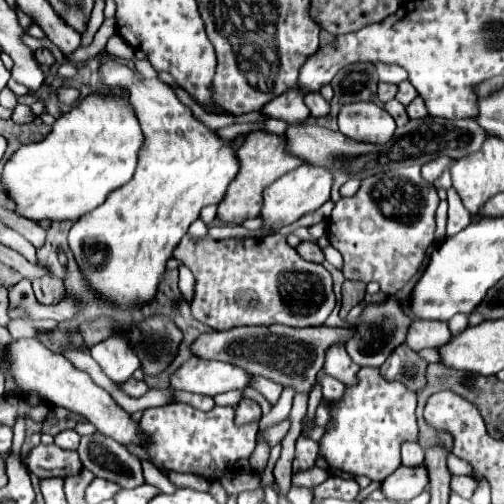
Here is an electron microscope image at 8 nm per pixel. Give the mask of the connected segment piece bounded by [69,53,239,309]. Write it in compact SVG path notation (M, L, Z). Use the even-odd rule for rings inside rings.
M105 53L101 55L101 75L107 87L121 87L129 91L131 103L145 133L145 147L133 179L127 185L111 191L103 205L73 223L69 231L69 247L81 271L89 279L91 289L103 293L103 297L111 299L119 309L133 309L141 307L141 303L147 303L155 295L167 259L171 259L175 245L187 233L189 225L199 217L199 211L207 205L219 205L223 201L229 183L239 173L239 159L237 149L233 149L233 139L223 139L217 135L217 131L199 123L191 109L177 99L175 91L158 77L139 84L135 73L127 65L107 57Z

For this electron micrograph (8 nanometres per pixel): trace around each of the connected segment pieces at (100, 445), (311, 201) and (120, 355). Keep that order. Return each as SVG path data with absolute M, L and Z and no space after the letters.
M101 433L93 437L83 437L77 449L81 455L81 465L93 471L97 477L119 483L123 489L137 487L145 483L141 461L129 453L129 449Z
M307 163L279 177L271 187L265 189L265 195L263 195L265 197L263 211L261 211L261 217L265 219L263 231L277 231L285 225L295 223L299 217L317 211L325 201L331 199L331 187L333 187L331 171L323 167L309 167Z
M113 335L113 339L95 345L91 349L91 357L99 363L101 371L119 385L127 381L135 369L139 369L137 355L129 349L129 343L125 343L125 337L121 335Z

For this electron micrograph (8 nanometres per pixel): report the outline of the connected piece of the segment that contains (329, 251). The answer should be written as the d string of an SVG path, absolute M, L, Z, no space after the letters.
M330 245L322 249L322 251L325 256L325 260L334 265L337 269L341 270L341 267L343 266L341 254Z

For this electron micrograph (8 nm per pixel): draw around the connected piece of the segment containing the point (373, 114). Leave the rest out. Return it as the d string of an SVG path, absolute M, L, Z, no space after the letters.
M349 103L337 115L339 131L363 143L387 143L395 131L393 117L375 103Z

